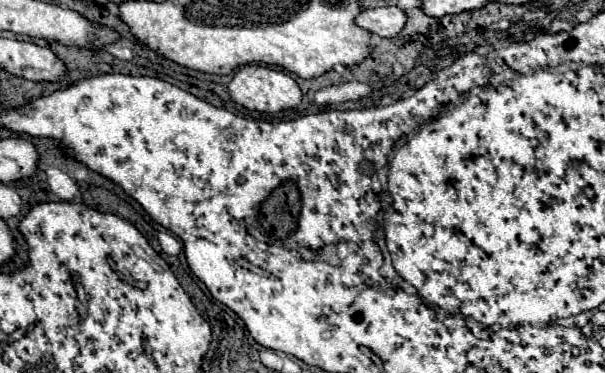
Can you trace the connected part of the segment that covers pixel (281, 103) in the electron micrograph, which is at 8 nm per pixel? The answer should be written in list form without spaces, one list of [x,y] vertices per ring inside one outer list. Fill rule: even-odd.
[[[259,64],[241,66],[241,68],[235,72],[233,80],[229,82],[229,96],[231,96],[237,104],[245,106],[247,110],[269,112],[269,114],[295,108],[295,106],[301,102],[301,90],[299,90],[297,82],[295,82],[287,72],[273,70],[273,68],[265,68],[265,66],[259,66]]]

